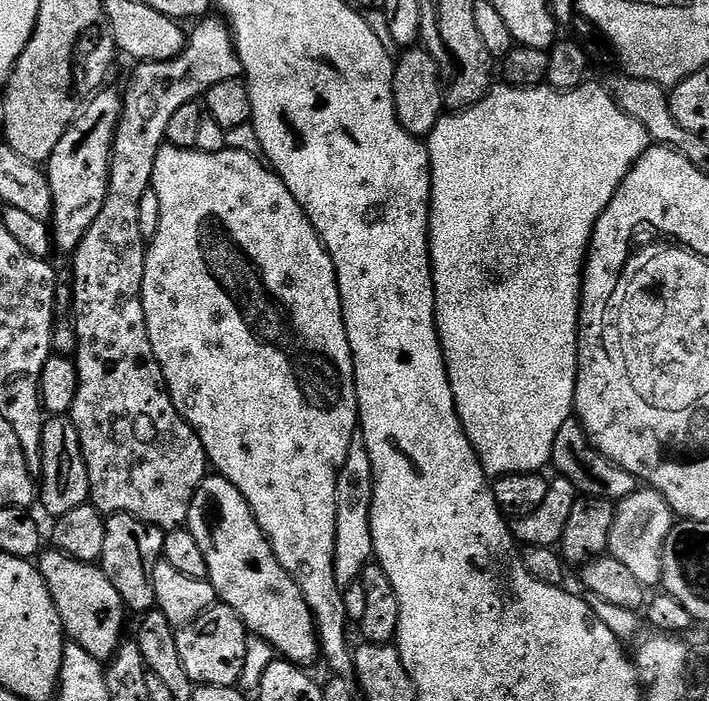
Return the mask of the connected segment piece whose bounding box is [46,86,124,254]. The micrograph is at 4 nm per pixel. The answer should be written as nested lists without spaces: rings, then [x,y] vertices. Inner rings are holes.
[[[111,86],[95,93],[88,105],[79,109],[78,115],[72,121],[66,134],[62,134],[62,142],[54,146],[54,154],[46,162],[48,181],[50,182],[50,194],[52,195],[52,218],[50,227],[52,230],[52,242],[57,253],[75,253],[76,247],[86,238],[86,230],[94,226],[94,218],[98,218],[102,210],[102,202],[106,202],[108,193],[108,179],[110,178],[110,166],[112,165],[112,143],[116,137],[116,128],[120,124],[120,112],[124,109],[124,101],[119,91],[115,92]]]

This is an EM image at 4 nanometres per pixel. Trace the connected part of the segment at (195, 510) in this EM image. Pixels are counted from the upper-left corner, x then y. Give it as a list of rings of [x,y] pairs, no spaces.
[[[219,474],[205,475],[204,481],[198,486],[194,498],[190,502],[190,514],[186,527],[194,534],[198,541],[198,547],[206,557],[208,567],[208,579],[212,581],[219,603],[233,608],[242,618],[245,628],[254,636],[261,636],[266,643],[283,659],[291,660],[293,664],[309,666],[318,660],[318,641],[316,639],[316,623],[312,620],[312,611],[302,598],[302,590],[282,570],[270,542],[264,536],[264,531],[258,526],[246,498],[229,482],[227,478]]]

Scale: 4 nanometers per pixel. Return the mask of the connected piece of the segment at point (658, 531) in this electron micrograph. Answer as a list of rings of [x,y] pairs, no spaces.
[[[644,486],[630,498],[619,501],[616,504],[614,514],[614,526],[610,526],[610,542],[608,552],[622,566],[626,566],[643,584],[645,589],[652,590],[652,587],[659,585],[664,579],[664,543],[670,534],[674,523],[672,507],[666,502],[661,492],[655,492],[653,488]]]

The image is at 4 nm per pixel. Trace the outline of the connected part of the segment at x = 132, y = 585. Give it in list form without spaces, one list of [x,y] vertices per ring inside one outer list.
[[[125,512],[109,515],[106,519],[106,546],[102,546],[98,563],[106,578],[114,582],[114,590],[118,590],[129,613],[143,614],[156,608],[152,571],[164,554],[164,533],[165,529],[127,516]]]

